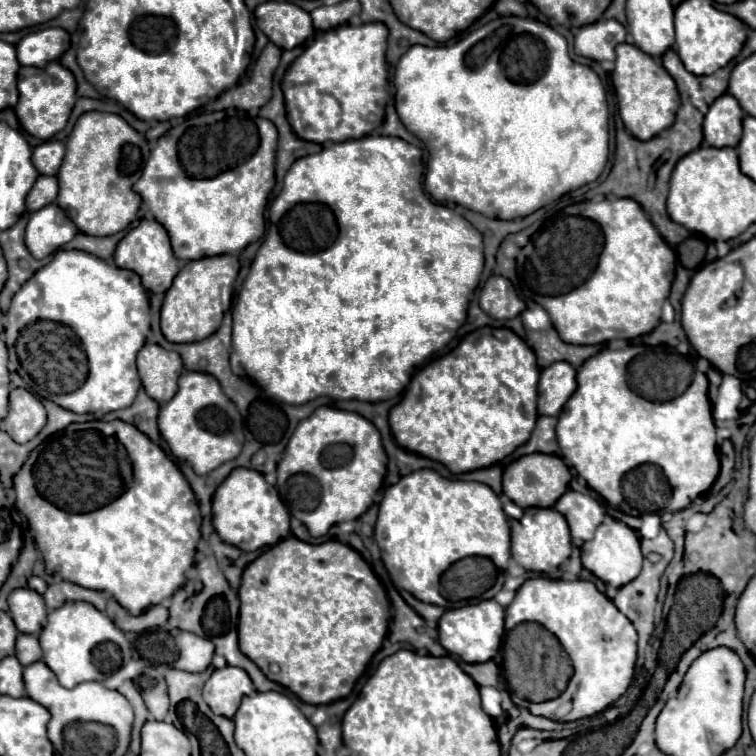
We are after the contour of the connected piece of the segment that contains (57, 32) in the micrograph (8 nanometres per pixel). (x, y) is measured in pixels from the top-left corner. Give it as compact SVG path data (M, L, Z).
M43 28L27 34L15 48L21 66L45 66L69 48L69 34L63 28Z

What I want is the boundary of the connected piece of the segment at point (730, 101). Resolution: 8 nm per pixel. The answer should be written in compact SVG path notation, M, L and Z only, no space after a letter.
M731 94L719 96L705 114L703 122L703 136L705 142L713 148L737 146L741 140L741 120L745 112L739 106L737 98Z

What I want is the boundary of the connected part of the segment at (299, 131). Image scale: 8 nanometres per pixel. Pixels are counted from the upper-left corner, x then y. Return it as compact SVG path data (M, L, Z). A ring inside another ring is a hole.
M381 22L361 26L345 24L315 36L307 44L305 52L289 66L281 82L285 94L287 118L295 134L301 140L325 144L325 142L339 143L351 138L363 138L371 130L375 130L383 118L383 108L389 98L385 52L387 52L387 26Z

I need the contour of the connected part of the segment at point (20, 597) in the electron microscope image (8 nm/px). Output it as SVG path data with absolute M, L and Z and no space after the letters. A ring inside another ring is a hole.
M17 588L9 594L9 614L19 632L39 634L47 620L43 596L31 588Z

